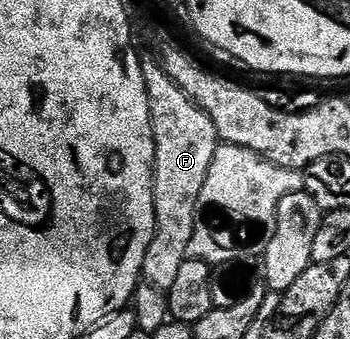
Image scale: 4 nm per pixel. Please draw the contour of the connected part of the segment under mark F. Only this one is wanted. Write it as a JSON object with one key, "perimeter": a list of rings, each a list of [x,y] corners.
{"perimeter":[[[143,54],[141,61],[154,134],[154,208],[158,222],[154,240],[144,257],[142,279],[149,286],[169,293],[180,273],[180,265],[191,254],[190,243],[192,247],[196,239],[194,218],[200,210],[200,189],[208,181],[208,169],[220,140],[208,113],[196,106],[188,93],[164,73],[157,58]]]}

